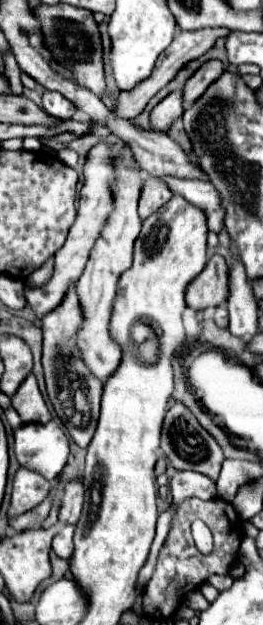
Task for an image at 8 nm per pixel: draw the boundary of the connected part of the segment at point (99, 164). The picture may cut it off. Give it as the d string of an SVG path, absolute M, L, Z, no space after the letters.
M96 144L90 154L88 154L88 160L84 164L84 188L80 190L80 206L78 206L78 216L76 216L76 222L72 224L70 228L70 234L66 238L66 244L56 252L56 268L54 268L54 274L52 278L42 284L42 286L30 286L28 282L24 284L24 292L26 292L26 300L28 300L28 306L36 312L36 318L40 320L46 312L54 310L56 306L62 304L62 298L66 296L66 292L78 282L82 270L84 270L84 264L86 264L86 258L88 258L88 252L90 248L94 246L102 226L104 226L104 220L106 216L112 212L112 194L110 194L110 180L114 180L114 170L112 170L112 156L110 156L110 146L106 144Z

